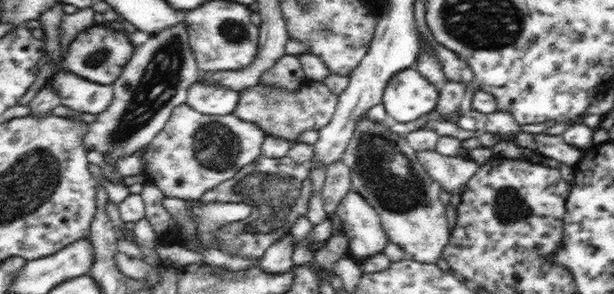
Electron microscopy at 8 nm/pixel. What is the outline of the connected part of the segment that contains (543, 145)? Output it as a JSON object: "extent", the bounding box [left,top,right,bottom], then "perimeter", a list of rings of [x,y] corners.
{"extent":[512,131,584,166],"perimeter":[[[520,131],[512,137],[520,148],[528,148],[535,153],[555,159],[566,166],[576,166],[581,161],[584,152],[574,148],[562,139],[561,135],[544,133],[530,134]]]}

